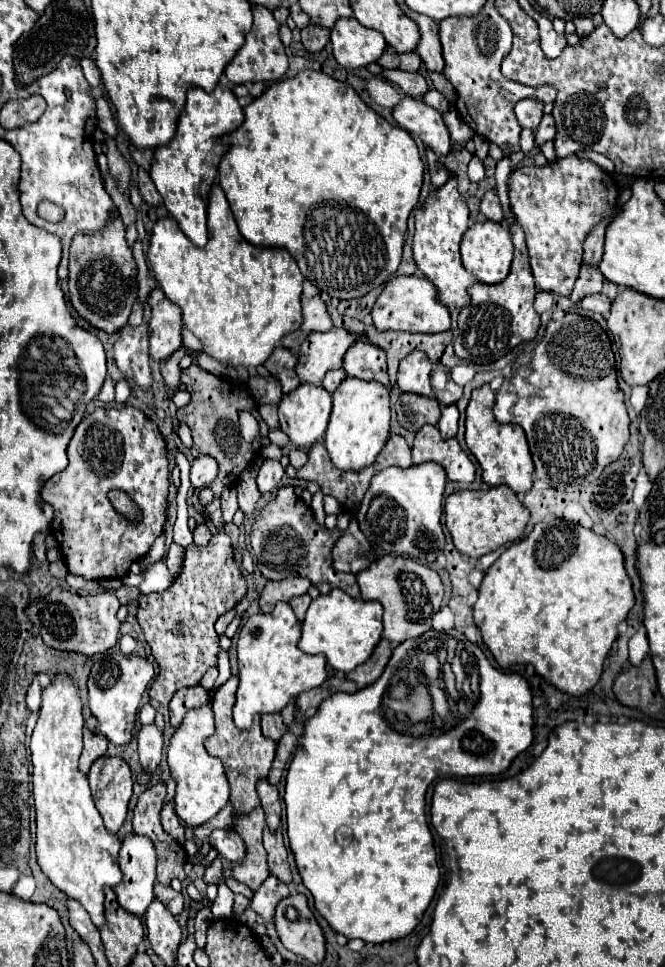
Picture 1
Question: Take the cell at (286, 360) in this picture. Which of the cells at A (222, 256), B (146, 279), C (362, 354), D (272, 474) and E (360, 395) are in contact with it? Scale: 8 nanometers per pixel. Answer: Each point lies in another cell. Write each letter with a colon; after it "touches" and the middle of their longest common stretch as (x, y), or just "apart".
A: touches (271, 352)
B: apart
C: apart
D: apart
E: apart

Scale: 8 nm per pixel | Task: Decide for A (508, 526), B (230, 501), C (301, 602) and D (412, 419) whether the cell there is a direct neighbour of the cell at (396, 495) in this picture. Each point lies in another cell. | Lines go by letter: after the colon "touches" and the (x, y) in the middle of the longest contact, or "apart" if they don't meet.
A: touches (443, 508)
B: apart
C: apart
D: apart

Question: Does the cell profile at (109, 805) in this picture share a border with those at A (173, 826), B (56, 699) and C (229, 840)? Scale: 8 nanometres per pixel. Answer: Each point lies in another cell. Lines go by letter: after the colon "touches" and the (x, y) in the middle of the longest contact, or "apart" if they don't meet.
A: apart
B: touches (96, 807)
C: apart

